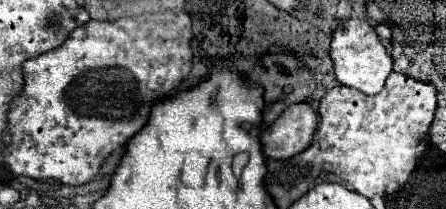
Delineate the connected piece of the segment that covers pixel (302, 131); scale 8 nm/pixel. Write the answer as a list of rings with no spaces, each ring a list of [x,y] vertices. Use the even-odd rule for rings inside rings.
[[[311,104],[289,106],[263,134],[263,154],[273,160],[291,158],[309,148],[317,130],[317,112]]]

